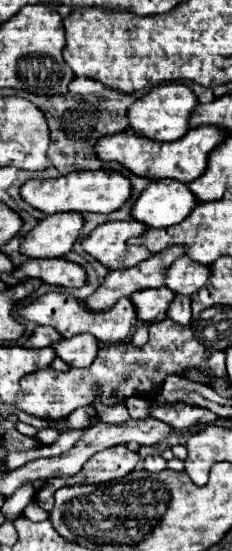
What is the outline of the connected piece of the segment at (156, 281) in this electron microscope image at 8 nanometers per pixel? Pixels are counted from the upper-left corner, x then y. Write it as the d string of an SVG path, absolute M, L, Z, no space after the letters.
M173 246L165 252L157 252L151 258L143 260L135 268L123 268L123 270L109 270L109 274L101 280L99 288L85 300L87 308L95 312L105 312L113 308L113 304L123 298L131 296L133 292L145 290L145 288L161 288L165 284L165 272L169 266L185 254L185 248Z

